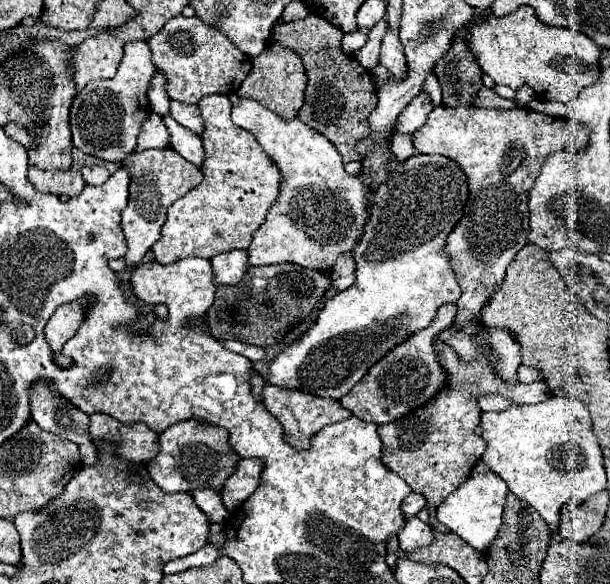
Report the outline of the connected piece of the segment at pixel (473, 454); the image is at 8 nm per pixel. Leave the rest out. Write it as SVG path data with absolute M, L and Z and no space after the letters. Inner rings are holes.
M434 343L438 361L448 373L448 385L444 387L442 393L436 395L430 403L424 407L416 409L410 417L400 419L396 423L386 423L378 425L378 435L382 439L382 457L380 461L400 475L412 491L420 493L426 497L428 505L438 507L440 501L444 501L458 485L462 485L472 467L478 463L486 449L486 441L474 433L480 421L480 407L476 405L478 395L488 395L488 393L500 393L504 397L510 397L512 401L518 401L518 405L524 403L536 403L536 401L546 401L548 397L548 387L546 385L504 385L496 377L496 371L488 365L486 359L476 359L468 365L460 363L456 359L456 353L444 345L444 343ZM420 413L428 413L428 417L420 419Z

